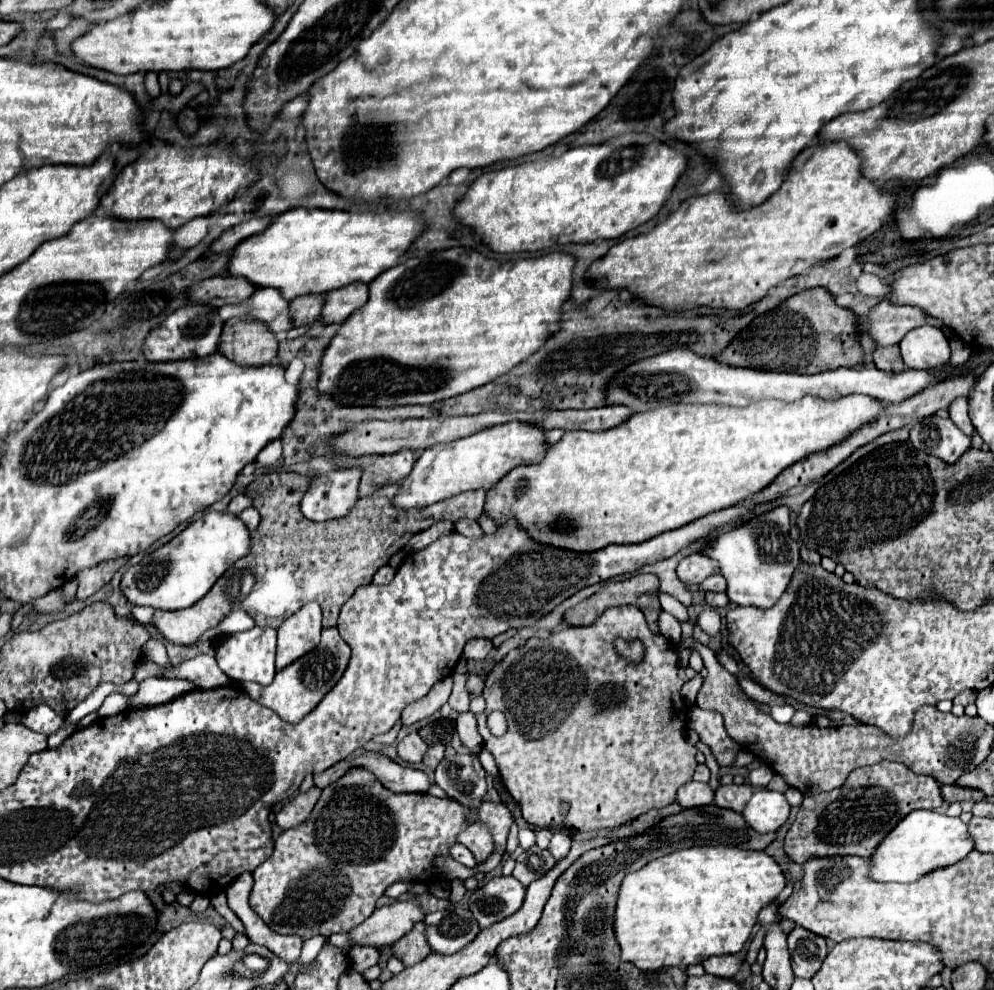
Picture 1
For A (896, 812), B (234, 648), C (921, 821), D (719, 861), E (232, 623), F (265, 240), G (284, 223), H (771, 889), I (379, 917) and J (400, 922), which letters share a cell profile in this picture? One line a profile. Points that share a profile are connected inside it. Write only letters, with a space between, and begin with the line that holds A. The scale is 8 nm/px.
A
B
C
D H
E
F G
I J

